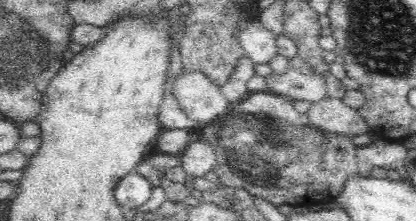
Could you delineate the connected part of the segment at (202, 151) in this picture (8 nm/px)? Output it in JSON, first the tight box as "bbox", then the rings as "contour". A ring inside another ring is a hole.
{"bbox":[179,141,216,178],"contour":[[[207,141],[189,142],[179,165],[191,178],[205,178],[216,167],[216,154]]]}

